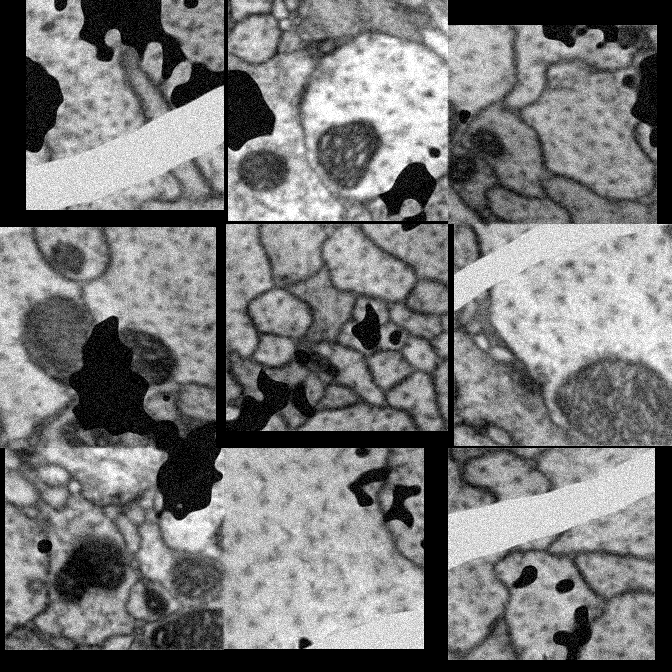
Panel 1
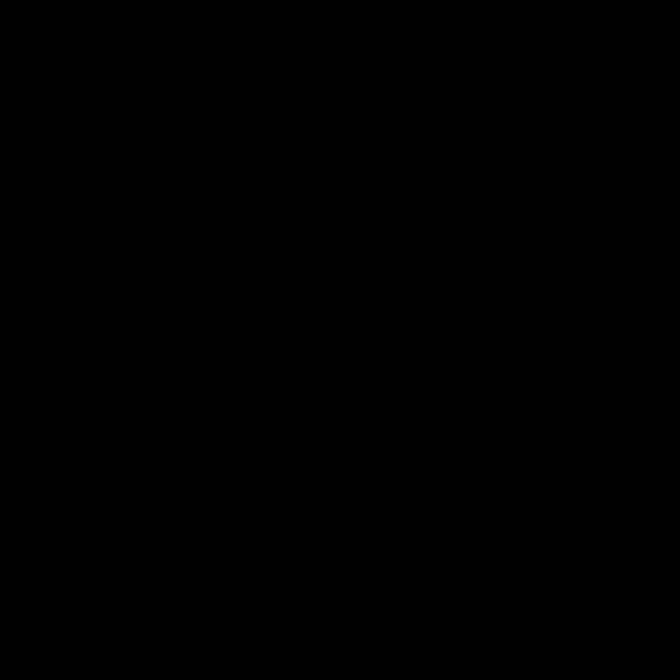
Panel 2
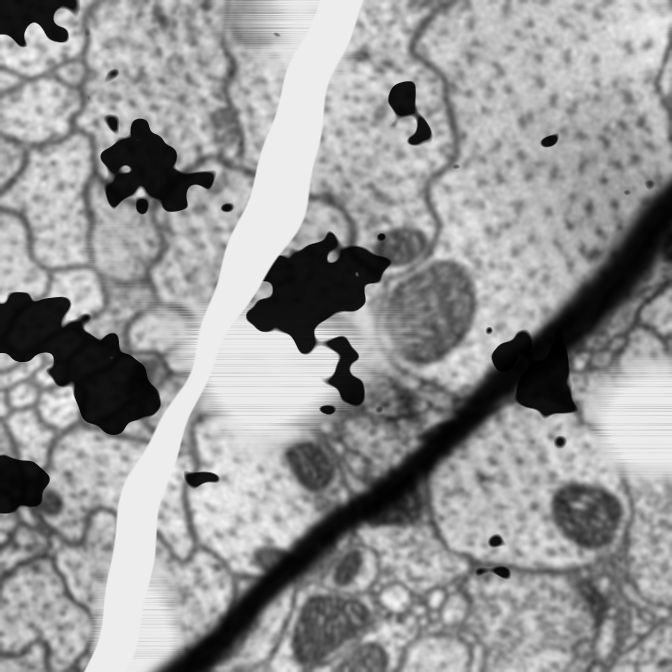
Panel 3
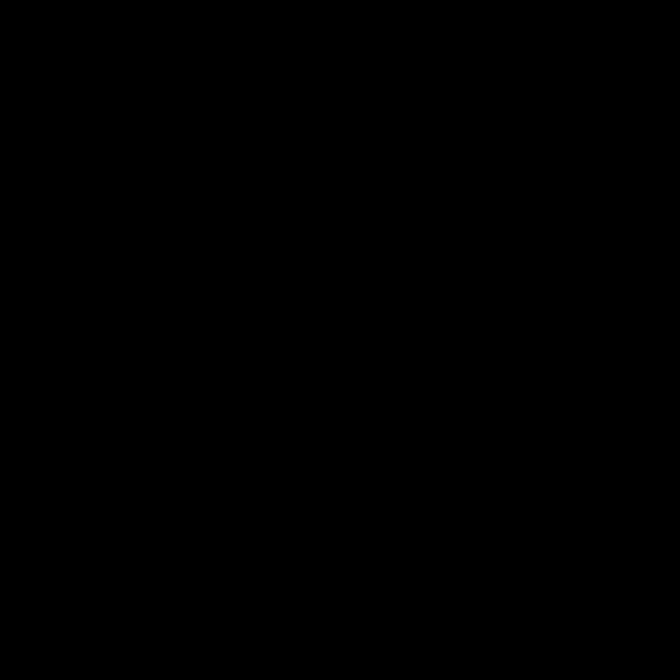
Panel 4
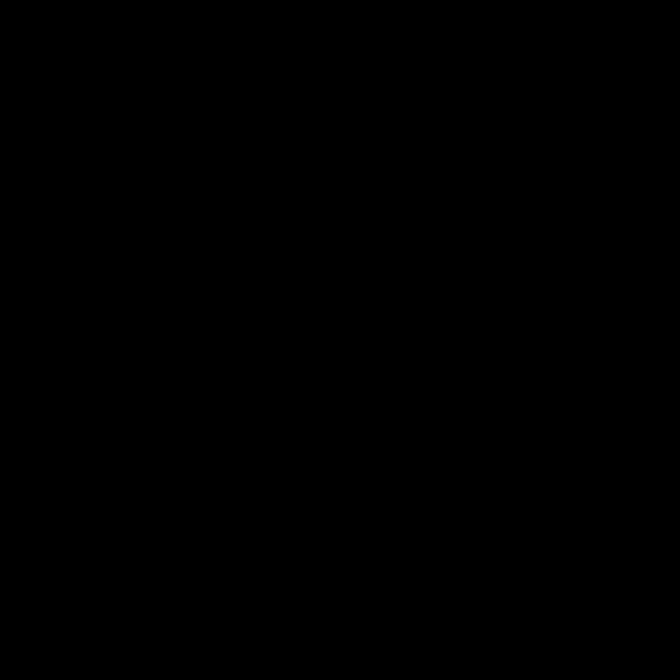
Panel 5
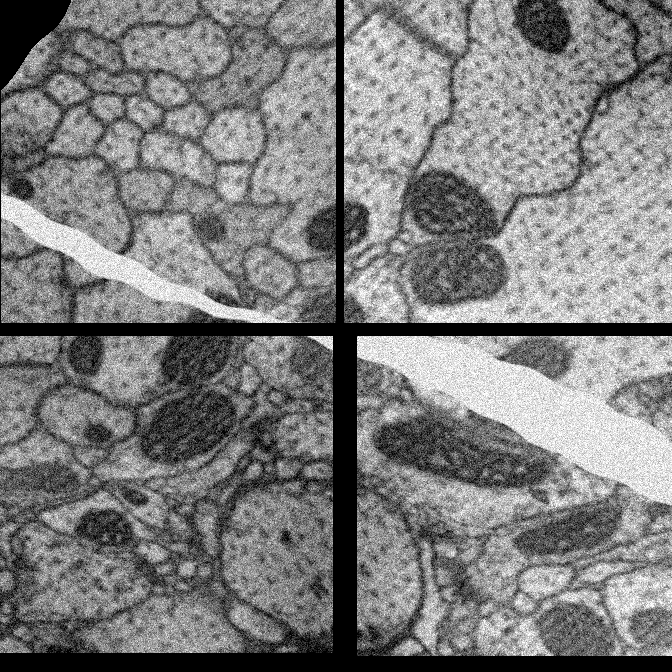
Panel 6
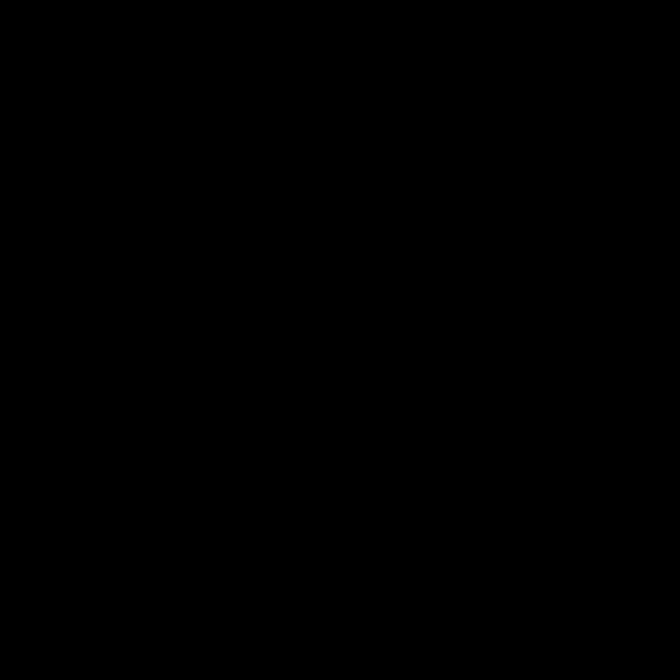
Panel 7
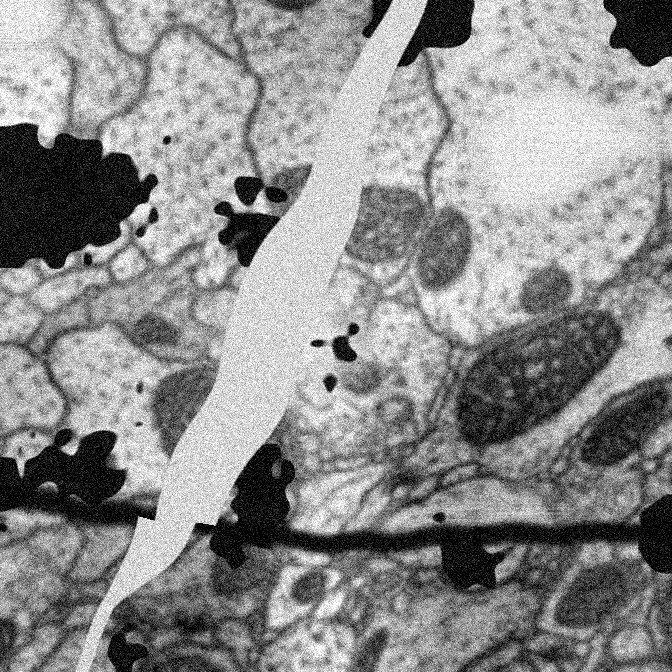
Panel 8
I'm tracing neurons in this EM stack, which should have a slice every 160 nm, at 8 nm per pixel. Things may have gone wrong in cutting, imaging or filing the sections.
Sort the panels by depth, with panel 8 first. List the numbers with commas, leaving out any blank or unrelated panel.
8, 6, 3, 1

